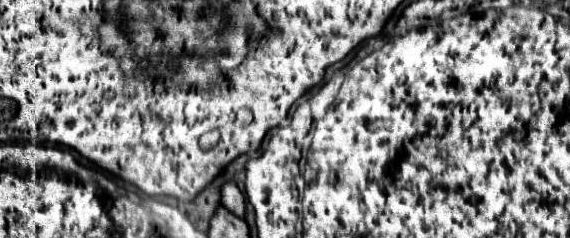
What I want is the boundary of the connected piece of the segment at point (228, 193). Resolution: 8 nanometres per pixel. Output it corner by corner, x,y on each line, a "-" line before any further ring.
226,183
222,187
222,205
234,213
236,217
244,219
246,215
246,203
244,203
244,195
240,193
240,189
234,183

